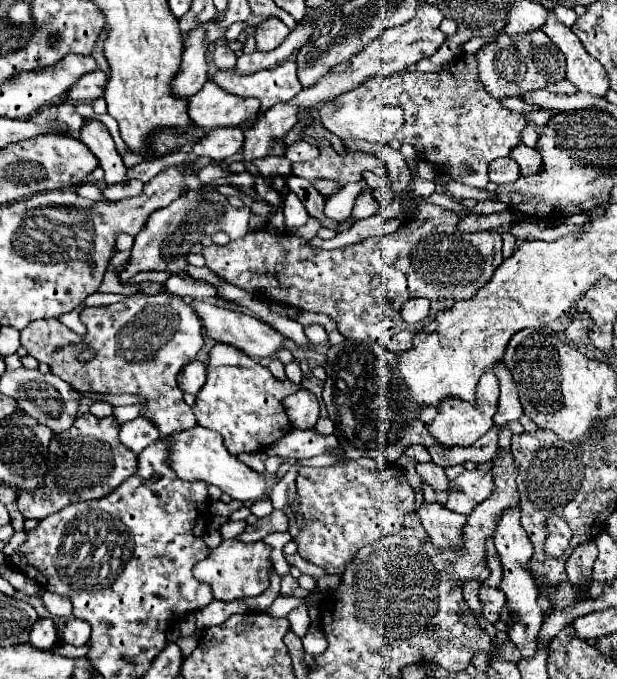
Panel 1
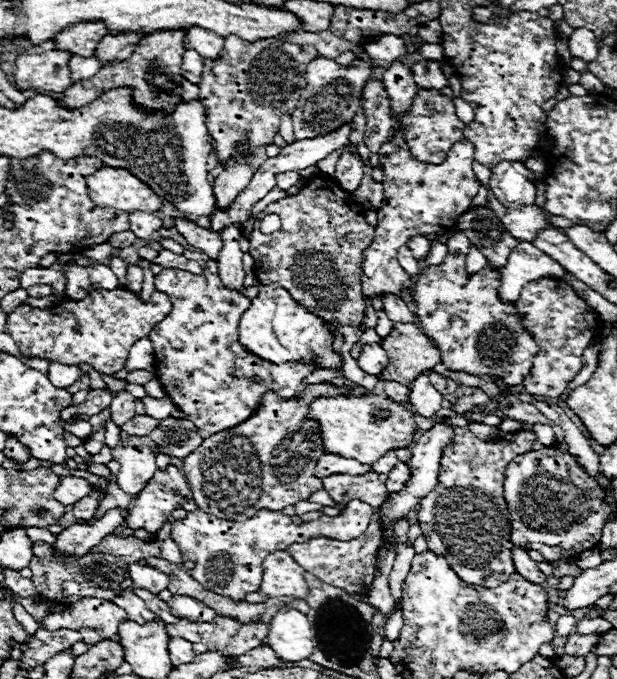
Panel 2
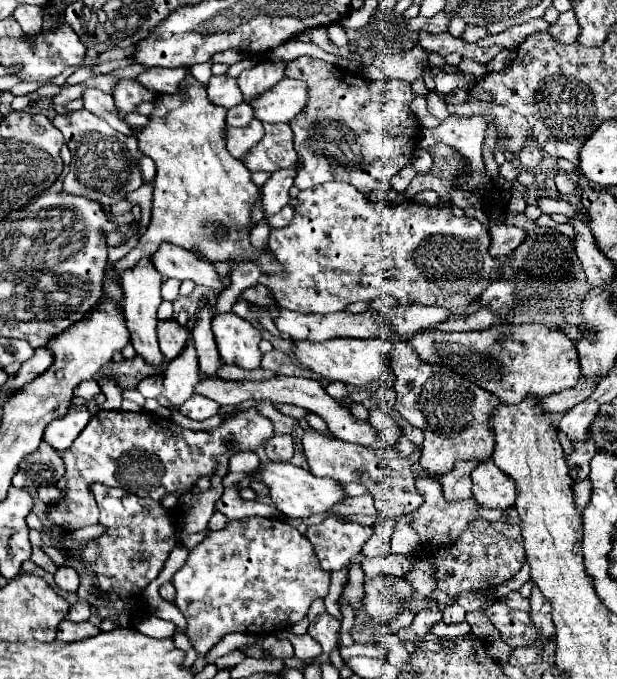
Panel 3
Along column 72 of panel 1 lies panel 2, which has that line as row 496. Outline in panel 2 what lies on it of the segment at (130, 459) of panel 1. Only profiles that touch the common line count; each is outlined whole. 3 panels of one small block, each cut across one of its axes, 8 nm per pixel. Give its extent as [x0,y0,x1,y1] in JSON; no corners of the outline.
[416,428,536,588]

